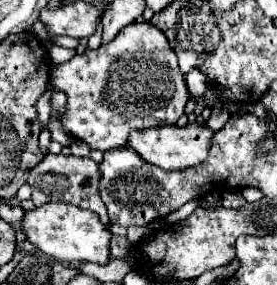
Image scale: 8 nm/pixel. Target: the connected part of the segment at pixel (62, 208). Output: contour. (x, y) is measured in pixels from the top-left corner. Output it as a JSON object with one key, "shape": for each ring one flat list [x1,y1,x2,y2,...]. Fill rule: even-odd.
{"shape":[[47,203,31,211,25,211,25,217,21,219,21,233,29,243,37,245,43,253,47,253,59,263,89,261,103,265,109,259,109,227,103,225,95,213,83,211,75,205]]}

